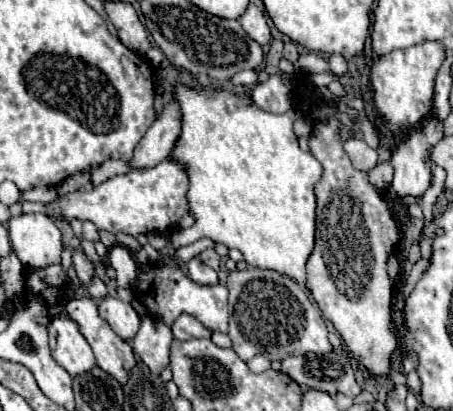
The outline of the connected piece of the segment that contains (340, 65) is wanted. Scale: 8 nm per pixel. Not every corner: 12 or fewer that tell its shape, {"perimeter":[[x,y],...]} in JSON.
{"perimeter":[[341,55],[327,59],[331,73],[343,75],[349,65]]}

